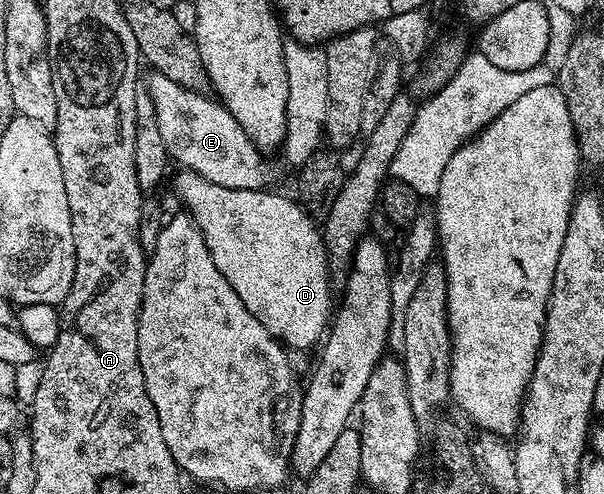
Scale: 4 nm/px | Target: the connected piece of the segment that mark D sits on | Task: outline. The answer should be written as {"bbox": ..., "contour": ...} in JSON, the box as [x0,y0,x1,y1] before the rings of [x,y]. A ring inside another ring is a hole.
{"bbox":[175,168,333,351],"contour":[[[183,168],[178,172],[180,174],[175,178],[175,194],[187,205],[184,206],[186,213],[191,215],[191,218],[195,221],[195,227],[201,232],[201,236],[205,240],[205,248],[209,248],[209,256],[213,256],[213,264],[217,264],[217,272],[221,272],[221,276],[225,276],[225,280],[229,280],[229,284],[233,288],[233,292],[237,292],[241,304],[245,304],[248,312],[284,347],[290,348],[292,351],[294,351],[293,349],[307,350],[315,341],[318,343],[324,337],[325,331],[333,318],[333,306],[331,310],[331,285],[333,285],[333,279],[327,264],[327,245],[323,243],[323,236],[316,219],[312,218],[298,201],[292,200],[290,202],[289,199],[282,198],[279,194],[267,194],[268,192],[263,190],[223,188],[221,184],[213,184],[192,170]]]}

